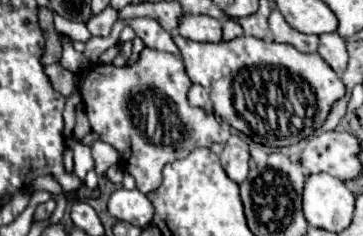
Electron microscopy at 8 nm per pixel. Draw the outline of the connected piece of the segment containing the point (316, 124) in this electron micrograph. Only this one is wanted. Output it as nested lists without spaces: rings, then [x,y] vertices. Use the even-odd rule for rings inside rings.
[[[180,34],[174,36],[174,44],[182,54],[190,80],[208,90],[214,114],[254,142],[272,148],[290,146],[310,136],[310,118],[312,130],[318,130],[328,118],[334,102],[346,94],[340,76],[330,70],[318,54],[298,52],[290,44],[264,42],[254,36],[204,44]]]

